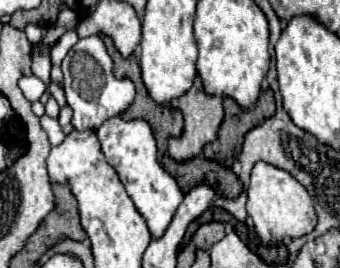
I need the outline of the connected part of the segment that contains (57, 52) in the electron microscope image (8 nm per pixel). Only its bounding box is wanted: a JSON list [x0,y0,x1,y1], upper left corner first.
[52,29,78,65]

